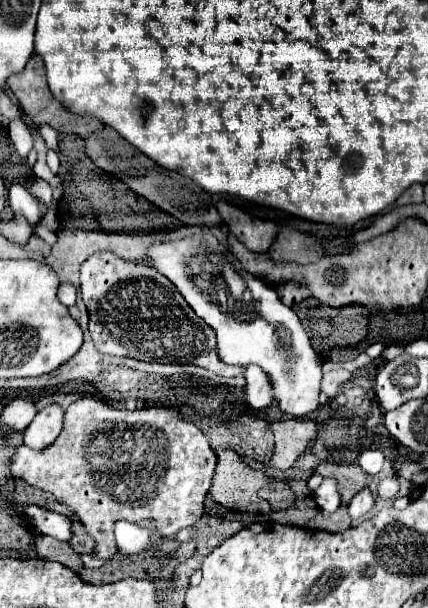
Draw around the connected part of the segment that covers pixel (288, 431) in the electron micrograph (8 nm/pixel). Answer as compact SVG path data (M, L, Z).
M281 420L273 422L271 430L275 434L275 450L269 466L287 470L295 464L295 460L305 452L311 438L317 432L317 424L313 420Z

